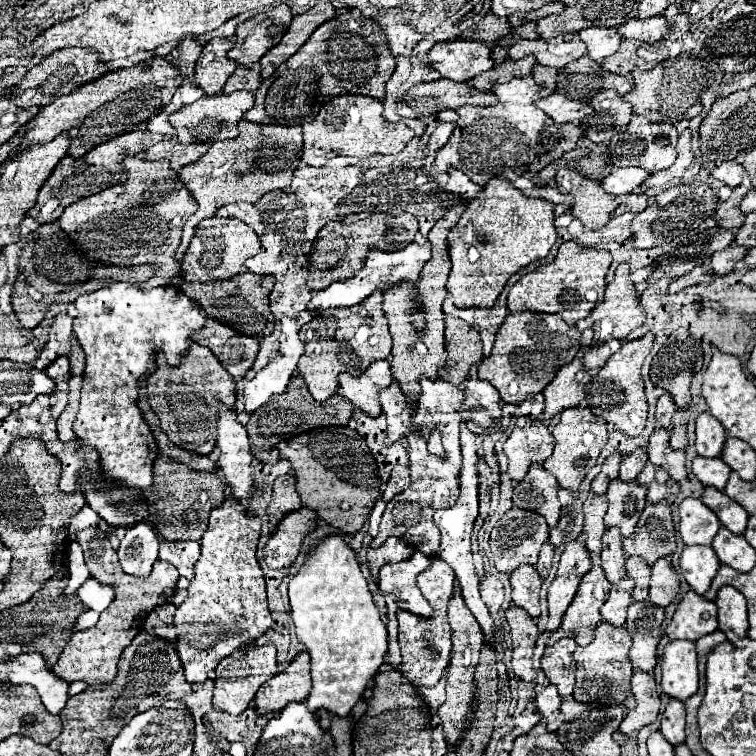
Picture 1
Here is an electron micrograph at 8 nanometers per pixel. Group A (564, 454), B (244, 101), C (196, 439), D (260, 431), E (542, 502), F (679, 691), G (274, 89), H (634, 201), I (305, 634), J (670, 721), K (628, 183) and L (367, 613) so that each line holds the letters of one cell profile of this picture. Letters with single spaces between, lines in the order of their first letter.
A
B
C
D
E
F
G
H
I L
J
K

